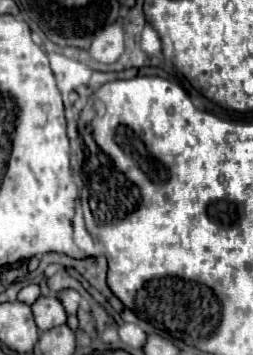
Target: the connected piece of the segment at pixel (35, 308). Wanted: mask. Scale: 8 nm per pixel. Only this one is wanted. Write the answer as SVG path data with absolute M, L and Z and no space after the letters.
M42 296L30 308L32 308L34 320L36 320L36 326L40 332L46 332L46 330L66 322L66 312L56 296L46 296L46 298Z

